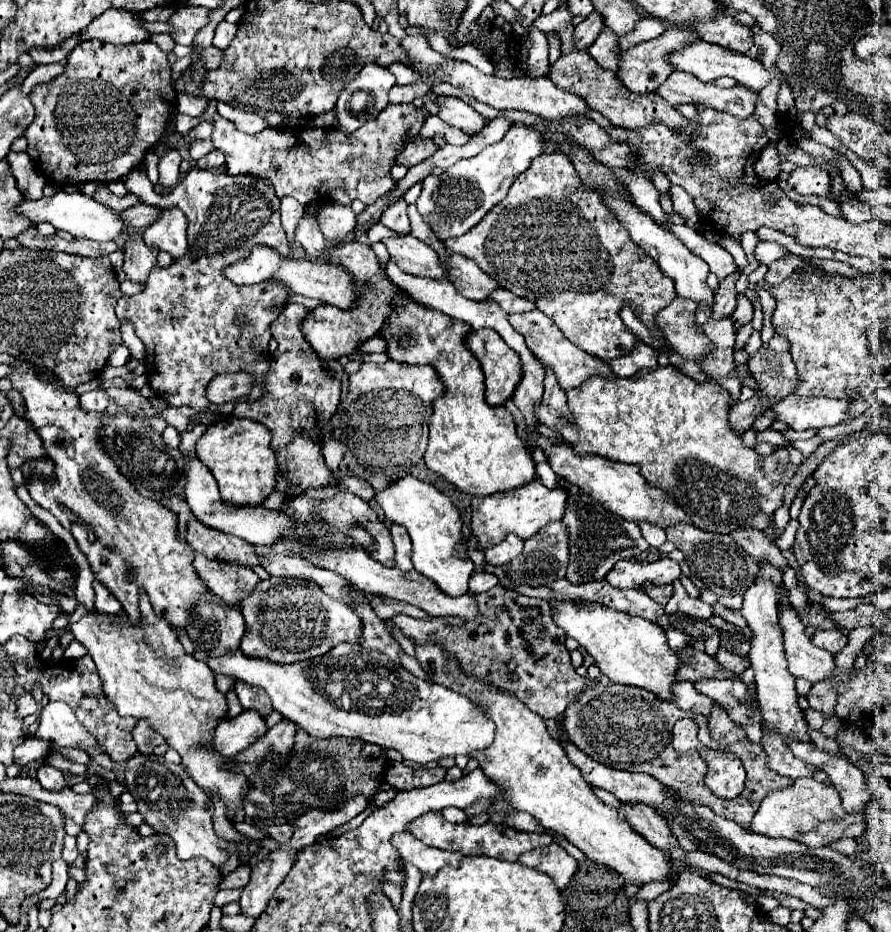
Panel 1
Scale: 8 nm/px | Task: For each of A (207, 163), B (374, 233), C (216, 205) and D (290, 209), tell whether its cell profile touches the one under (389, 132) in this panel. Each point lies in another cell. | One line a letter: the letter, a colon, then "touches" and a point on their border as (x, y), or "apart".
A: touches (221, 153)
B: apart
C: touches (254, 177)
D: touches (295, 199)

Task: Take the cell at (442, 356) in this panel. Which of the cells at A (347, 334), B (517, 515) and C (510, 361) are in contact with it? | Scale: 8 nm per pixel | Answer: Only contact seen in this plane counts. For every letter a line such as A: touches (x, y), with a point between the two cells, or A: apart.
A: touches (391, 314)
B: touches (504, 491)
C: touches (481, 371)

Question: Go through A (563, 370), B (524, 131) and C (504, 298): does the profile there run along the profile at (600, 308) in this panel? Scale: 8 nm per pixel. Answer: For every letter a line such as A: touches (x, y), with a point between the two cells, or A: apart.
A: touches (569, 339)
B: touches (496, 203)
C: touches (519, 296)

